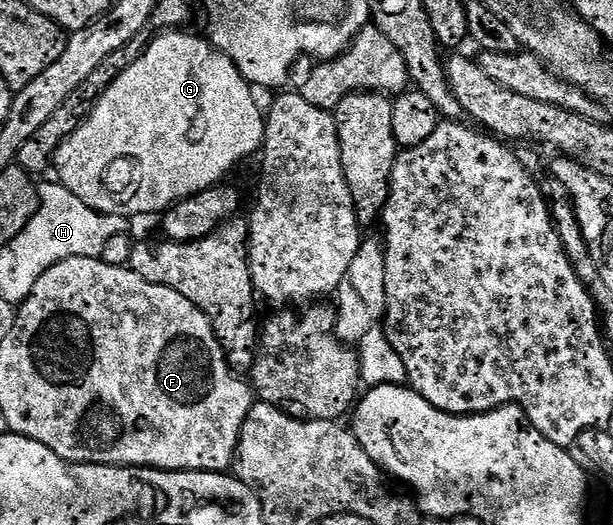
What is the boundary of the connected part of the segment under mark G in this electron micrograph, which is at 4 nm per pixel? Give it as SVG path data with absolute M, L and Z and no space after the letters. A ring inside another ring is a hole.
M189 31L156 34L143 55L101 93L88 117L55 151L51 165L54 170L57 168L56 180L83 199L87 207L126 219L140 213L164 214L177 202L222 184L240 161L262 148L266 114L253 98L254 86L243 79L233 60L212 41L185 32ZM123 165L127 167L118 187L113 177Z

